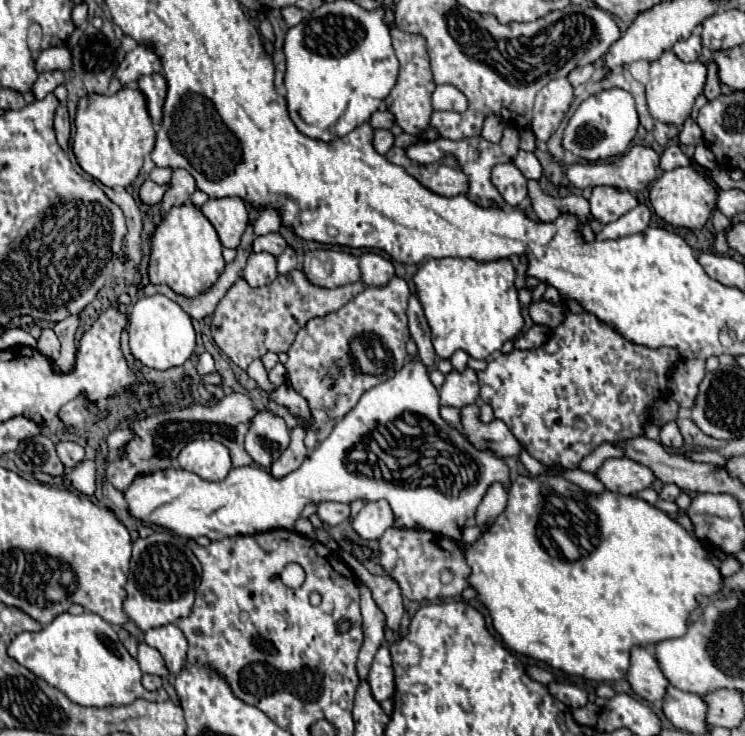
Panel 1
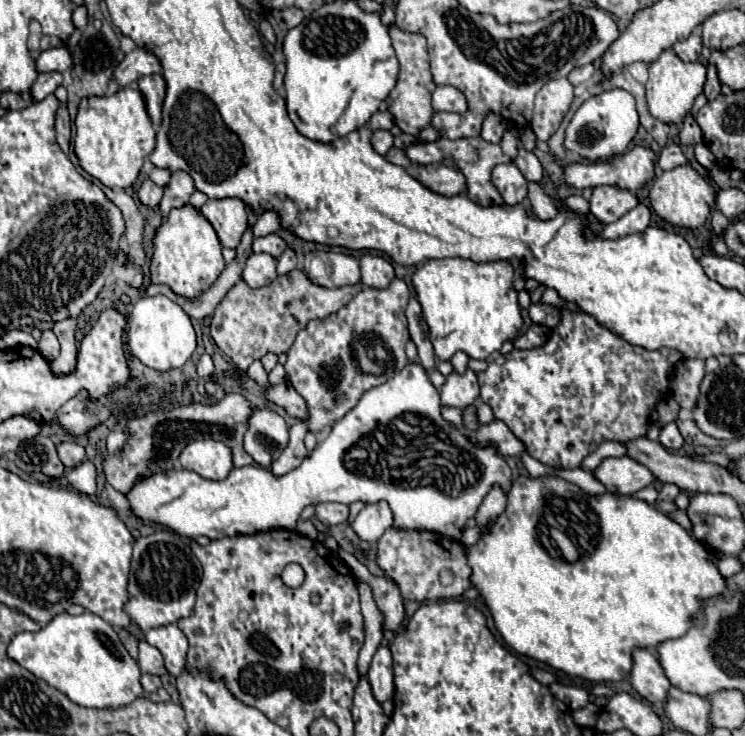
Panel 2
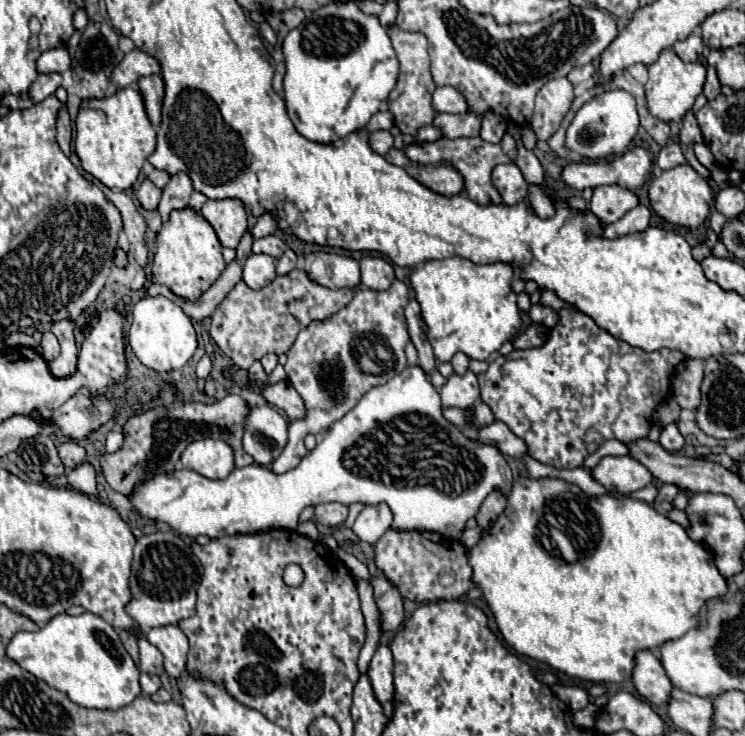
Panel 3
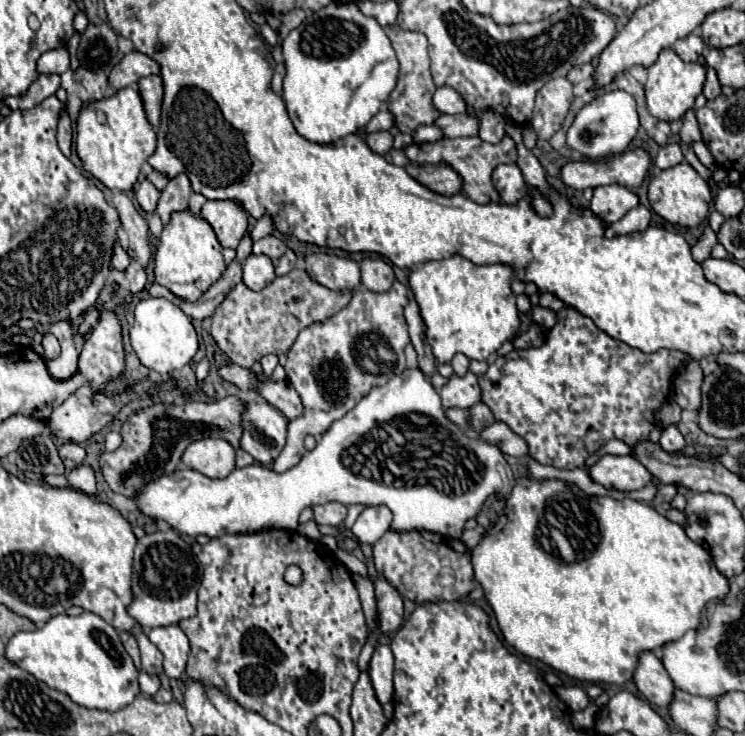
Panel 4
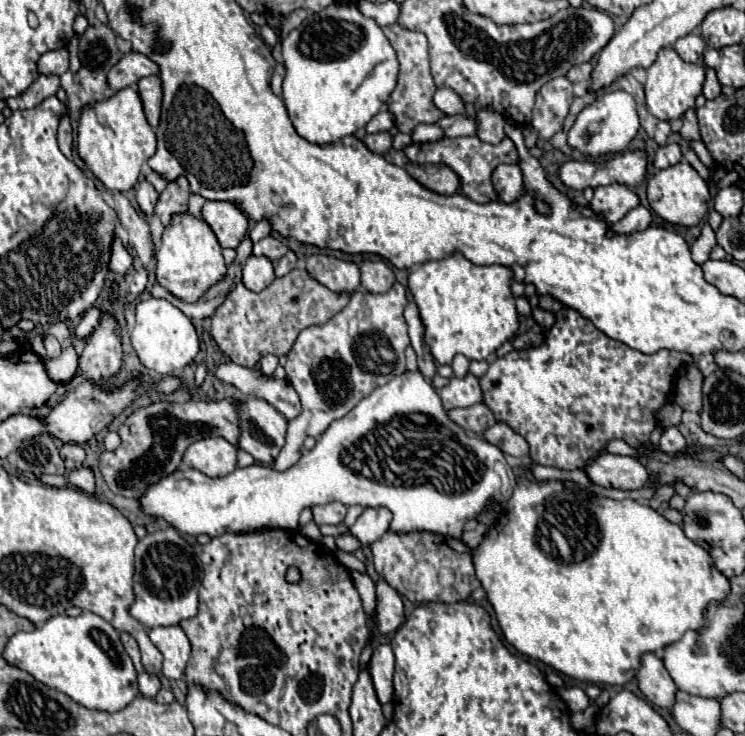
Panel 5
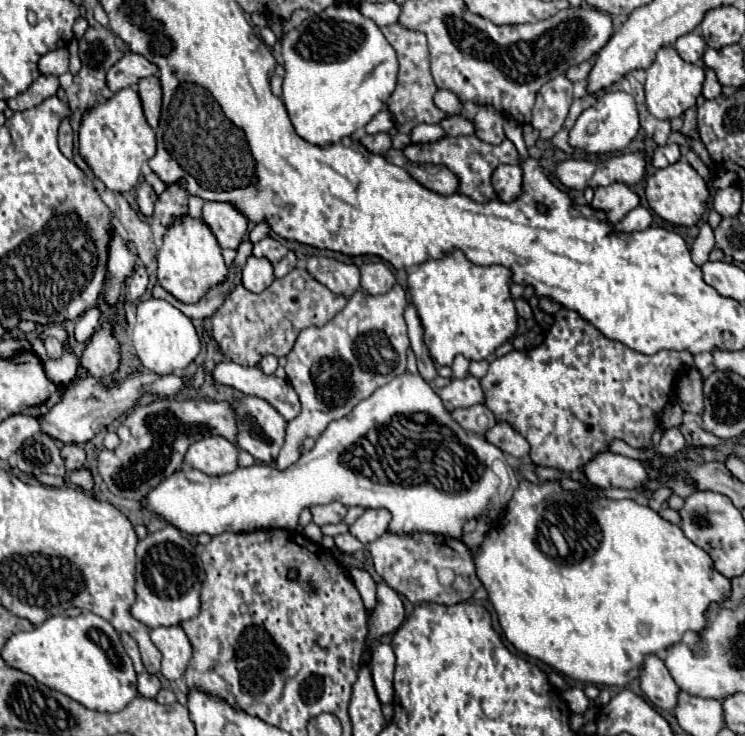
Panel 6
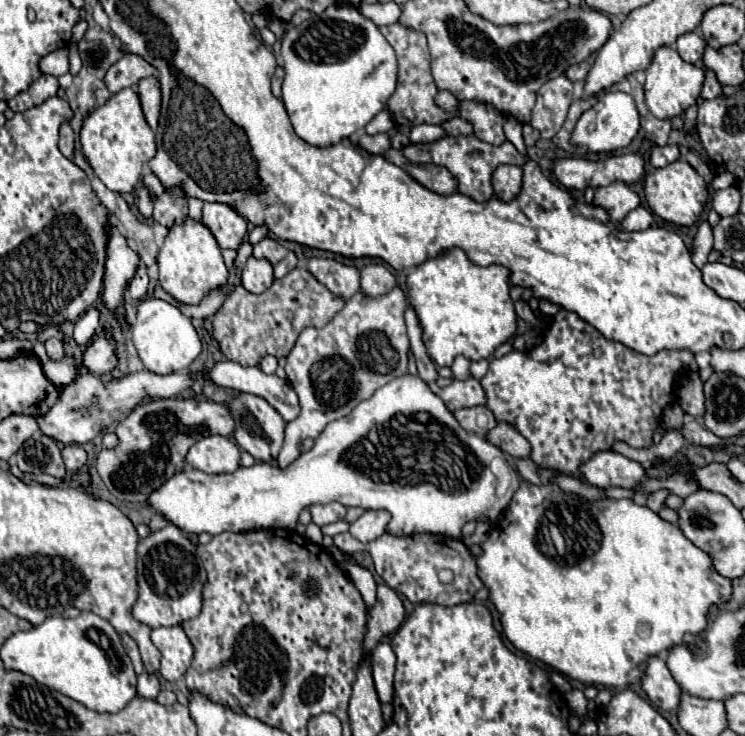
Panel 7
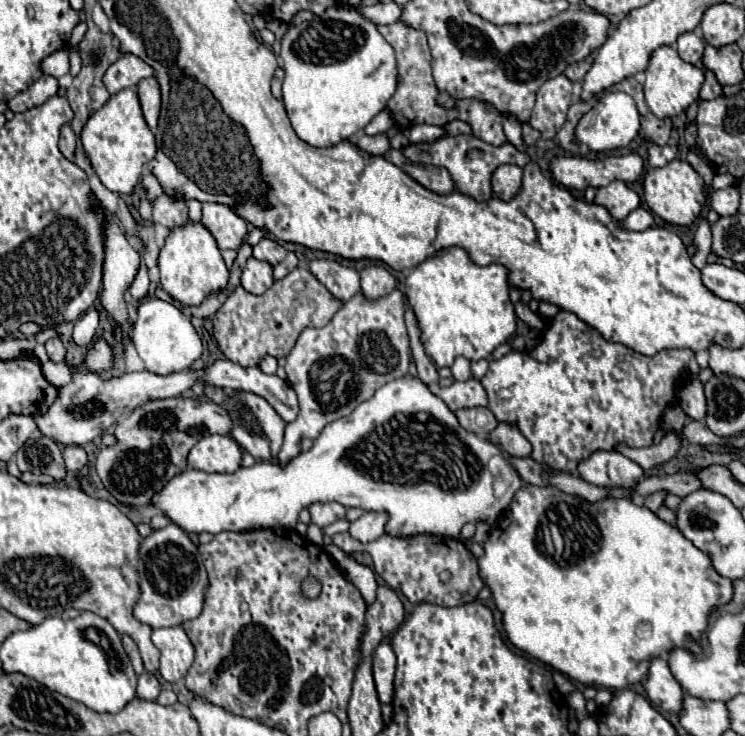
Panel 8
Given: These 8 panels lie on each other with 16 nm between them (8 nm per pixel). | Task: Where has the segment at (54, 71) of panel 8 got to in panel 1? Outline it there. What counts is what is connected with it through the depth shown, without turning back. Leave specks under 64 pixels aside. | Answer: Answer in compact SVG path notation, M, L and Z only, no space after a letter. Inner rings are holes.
M64 46L48 48L36 60L36 72L46 72L46 70L48 72L52 72L52 70L66 72L70 66L72 66L72 58L70 58L68 48L64 48Z

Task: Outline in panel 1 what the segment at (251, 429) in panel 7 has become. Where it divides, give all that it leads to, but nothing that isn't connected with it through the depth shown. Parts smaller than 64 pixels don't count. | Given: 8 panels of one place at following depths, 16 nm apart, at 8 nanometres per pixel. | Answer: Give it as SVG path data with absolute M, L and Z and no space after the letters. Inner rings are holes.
M258 410L250 420L250 430L244 440L246 452L252 456L256 464L262 468L270 468L274 460L278 460L280 452L288 446L290 434L286 422L270 410Z

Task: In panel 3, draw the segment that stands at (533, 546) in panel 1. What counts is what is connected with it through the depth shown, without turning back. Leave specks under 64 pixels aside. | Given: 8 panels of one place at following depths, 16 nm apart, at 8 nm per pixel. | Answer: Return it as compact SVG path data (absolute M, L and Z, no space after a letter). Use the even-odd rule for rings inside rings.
M518 478L514 482L514 488L508 496L506 510L498 516L494 526L484 532L482 540L470 548L470 564L474 568L474 580L482 588L486 602L490 604L496 624L504 636L504 640L520 654L530 656L534 660L546 662L548 666L580 680L596 682L596 684L622 684L624 680L632 678L632 670L636 666L636 652L640 650L654 650L660 648L664 642L678 640L688 632L690 628L698 626L700 608L712 600L722 598L728 592L726 578L718 572L718 568L712 564L712 556L694 540L688 538L686 530L668 520L664 514L654 510L650 504L632 500L632 498L612 498L612 496L588 496L578 486L568 484L564 480L556 478Z

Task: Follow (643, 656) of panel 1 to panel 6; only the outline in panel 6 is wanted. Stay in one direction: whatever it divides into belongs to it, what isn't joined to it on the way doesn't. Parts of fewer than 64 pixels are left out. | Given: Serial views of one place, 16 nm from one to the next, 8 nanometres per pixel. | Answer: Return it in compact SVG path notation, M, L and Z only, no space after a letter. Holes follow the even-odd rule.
M646 656L644 670L640 674L640 688L654 706L662 710L676 708L680 688L676 688L676 682L672 680L668 668L664 668L664 660L660 656Z

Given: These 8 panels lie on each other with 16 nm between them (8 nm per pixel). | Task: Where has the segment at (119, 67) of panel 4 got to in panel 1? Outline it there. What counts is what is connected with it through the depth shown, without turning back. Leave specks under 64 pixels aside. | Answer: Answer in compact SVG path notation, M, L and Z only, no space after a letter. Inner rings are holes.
M138 46L126 54L124 62L116 68L114 78L122 86L128 86L130 82L136 82L140 76L156 74L156 72L162 72L160 58L148 46Z

